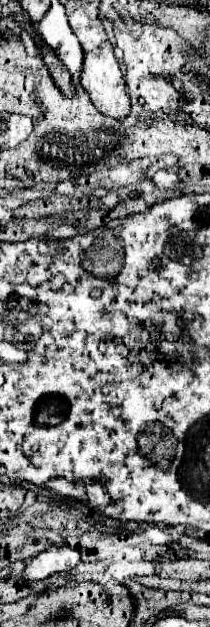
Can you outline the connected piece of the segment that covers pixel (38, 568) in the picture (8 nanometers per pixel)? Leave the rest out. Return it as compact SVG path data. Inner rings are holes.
M51 546L49 550L45 550L45 552L41 552L29 560L21 578L29 578L29 580L49 578L55 572L71 570L79 563L80 558L81 554L76 548Z

